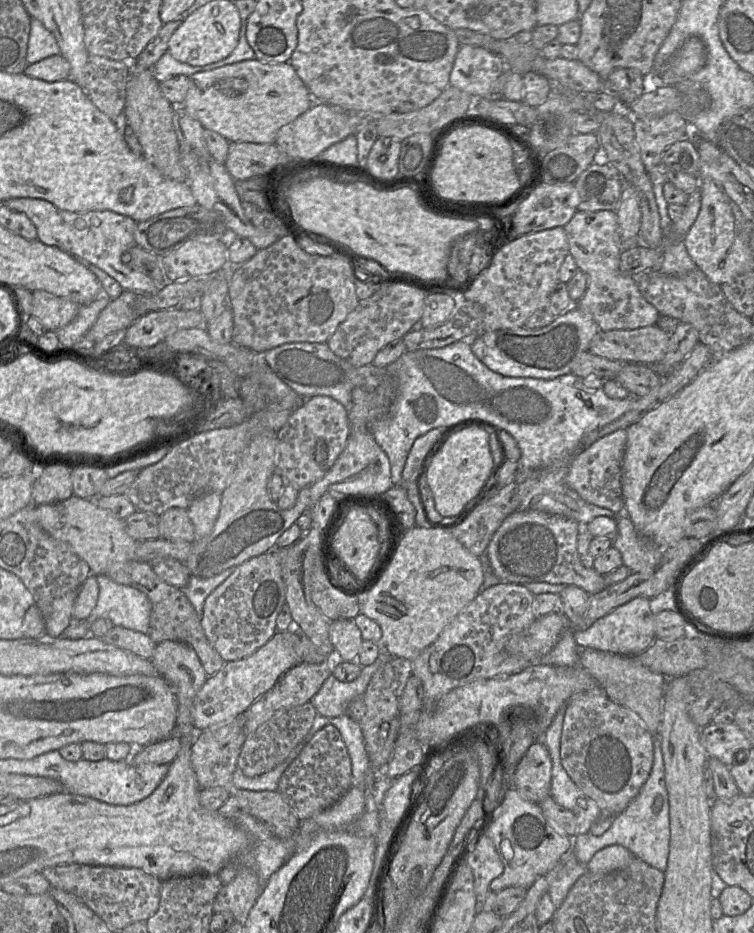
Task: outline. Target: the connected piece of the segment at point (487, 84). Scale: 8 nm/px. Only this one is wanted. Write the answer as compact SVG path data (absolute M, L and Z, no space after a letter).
M460 45L449 82L475 98L483 98L505 69L505 61L487 49Z

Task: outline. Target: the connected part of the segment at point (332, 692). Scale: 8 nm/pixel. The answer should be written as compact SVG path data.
M377 659L374 664L362 667L360 675L351 682L340 682L330 675L311 700L316 712L327 718L345 715L349 703L365 693L379 665L380 661Z

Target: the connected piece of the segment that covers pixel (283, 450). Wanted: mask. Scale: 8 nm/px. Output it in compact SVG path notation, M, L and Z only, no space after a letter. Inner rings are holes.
M328 396L304 400L276 433L276 470L296 490L321 480L342 453L351 433L348 410Z

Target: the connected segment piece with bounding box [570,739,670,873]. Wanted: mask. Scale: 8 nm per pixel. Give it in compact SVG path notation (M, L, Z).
M660 739L654 740L654 762L647 781L628 807L621 814L614 816L611 827L601 836L587 833L570 838L574 838L573 854L583 865L587 865L593 856L605 847L621 845L651 867L663 873L666 871L670 851L670 817Z

